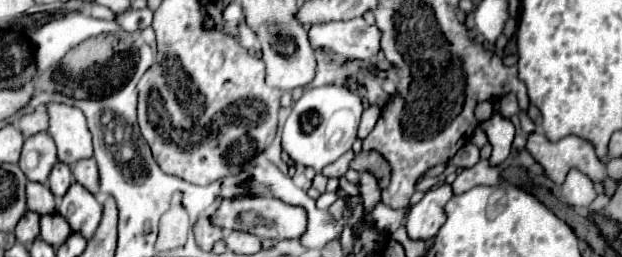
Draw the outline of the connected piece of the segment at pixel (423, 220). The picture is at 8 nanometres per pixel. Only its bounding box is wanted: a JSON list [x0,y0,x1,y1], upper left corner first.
[405,183,453,241]

